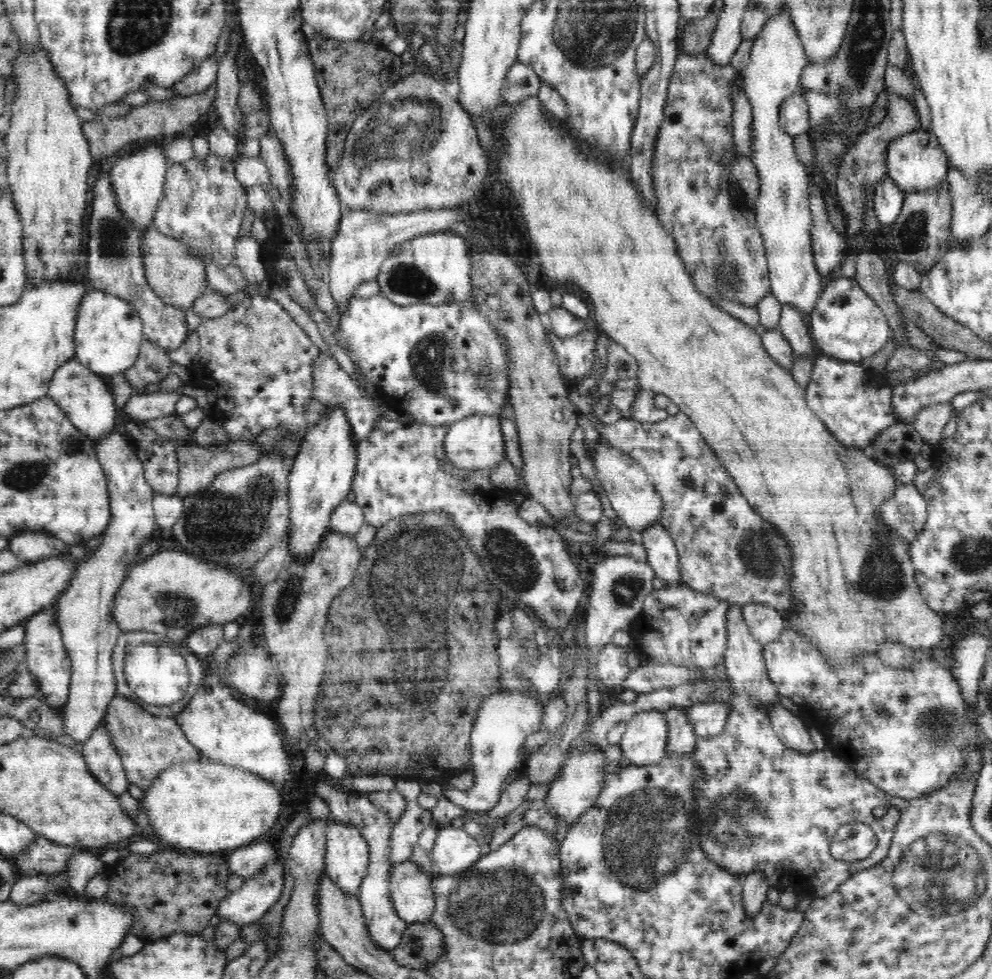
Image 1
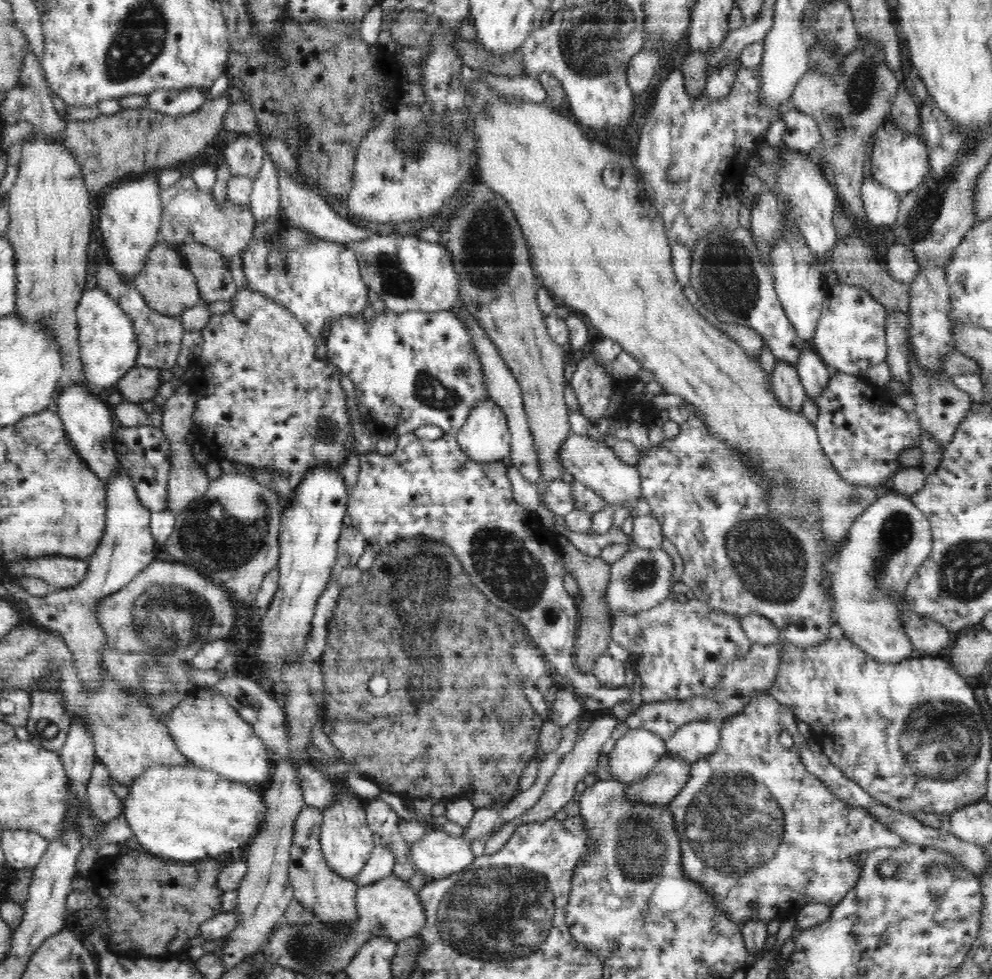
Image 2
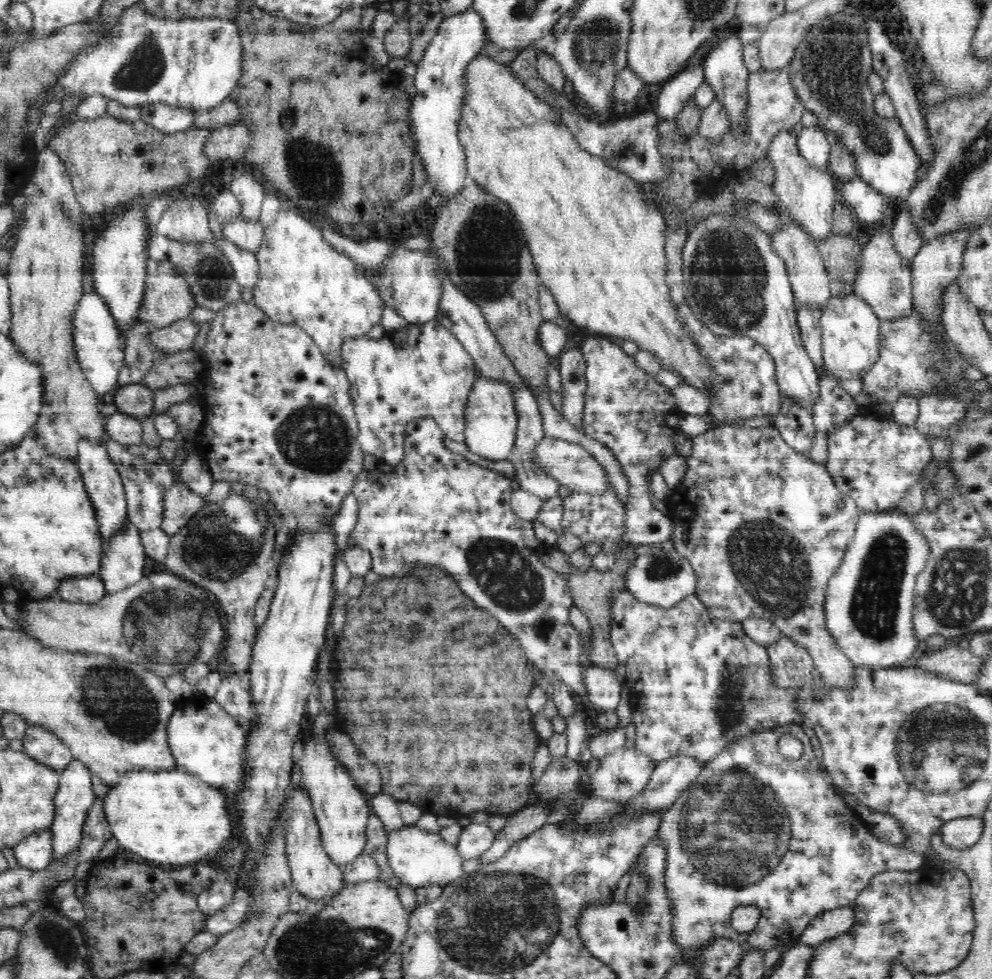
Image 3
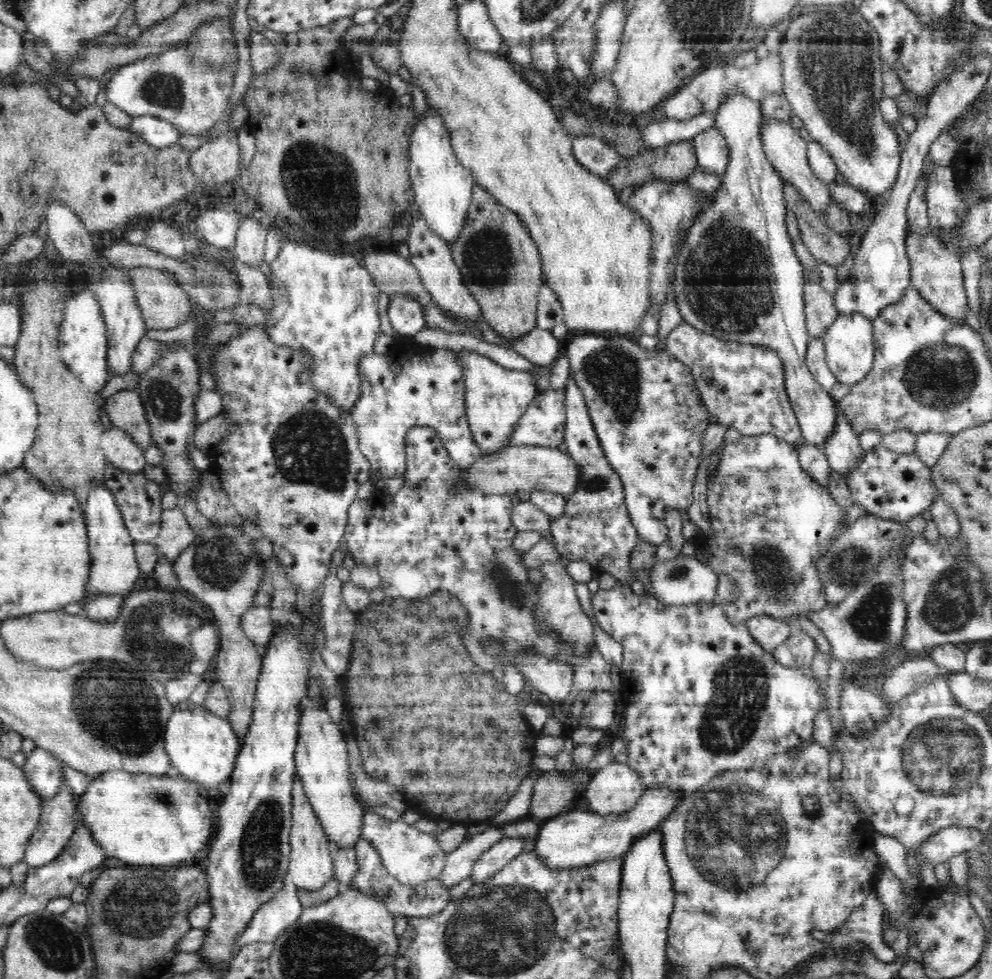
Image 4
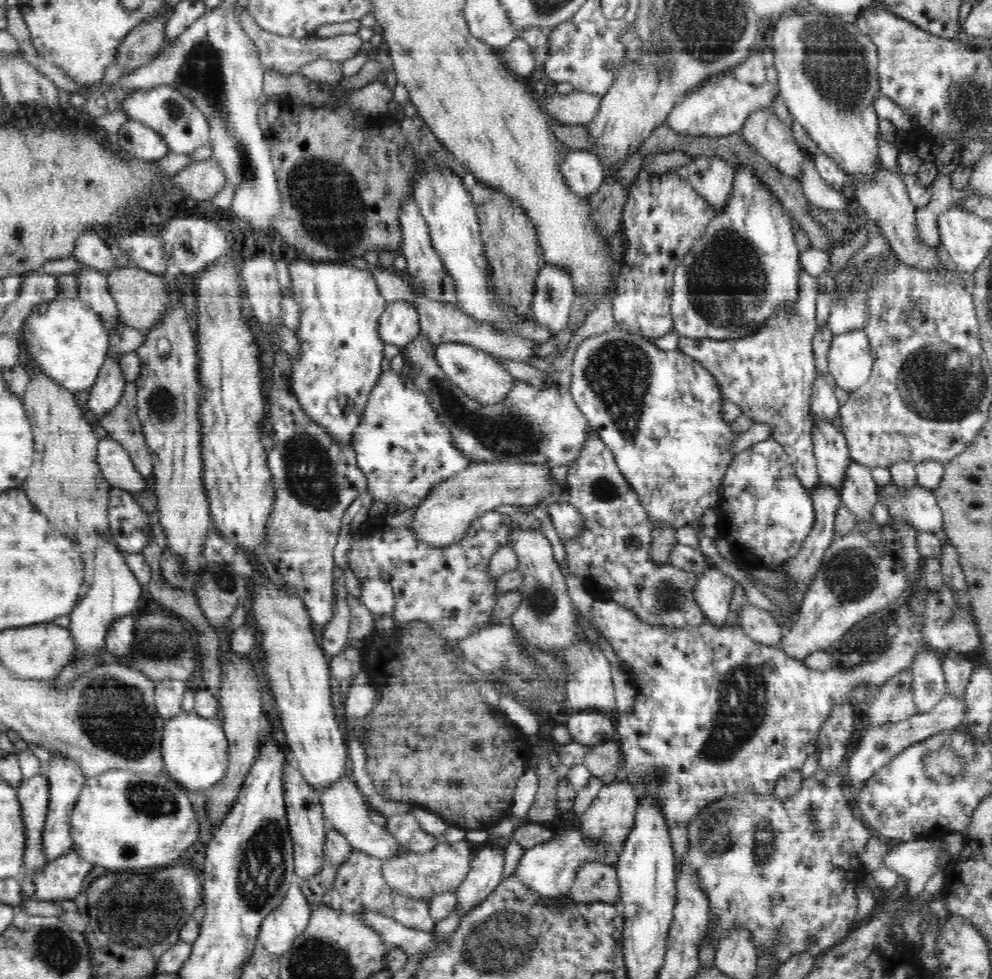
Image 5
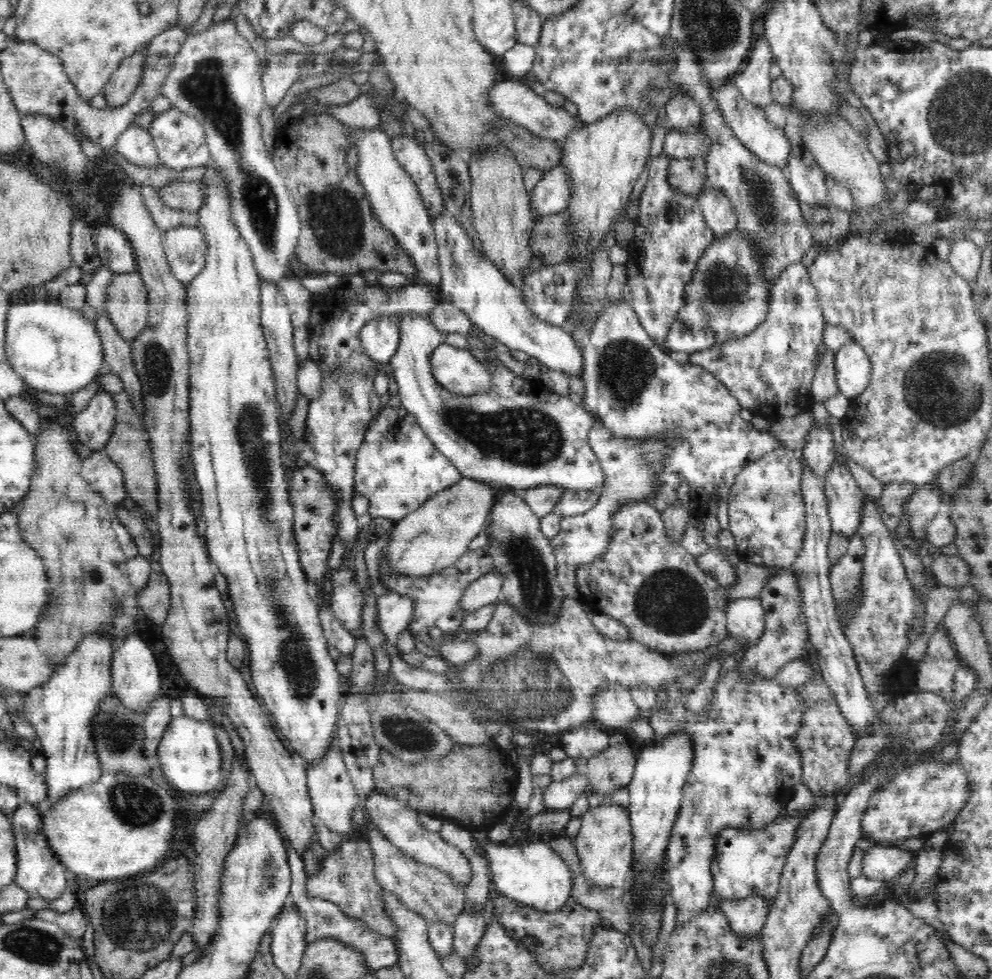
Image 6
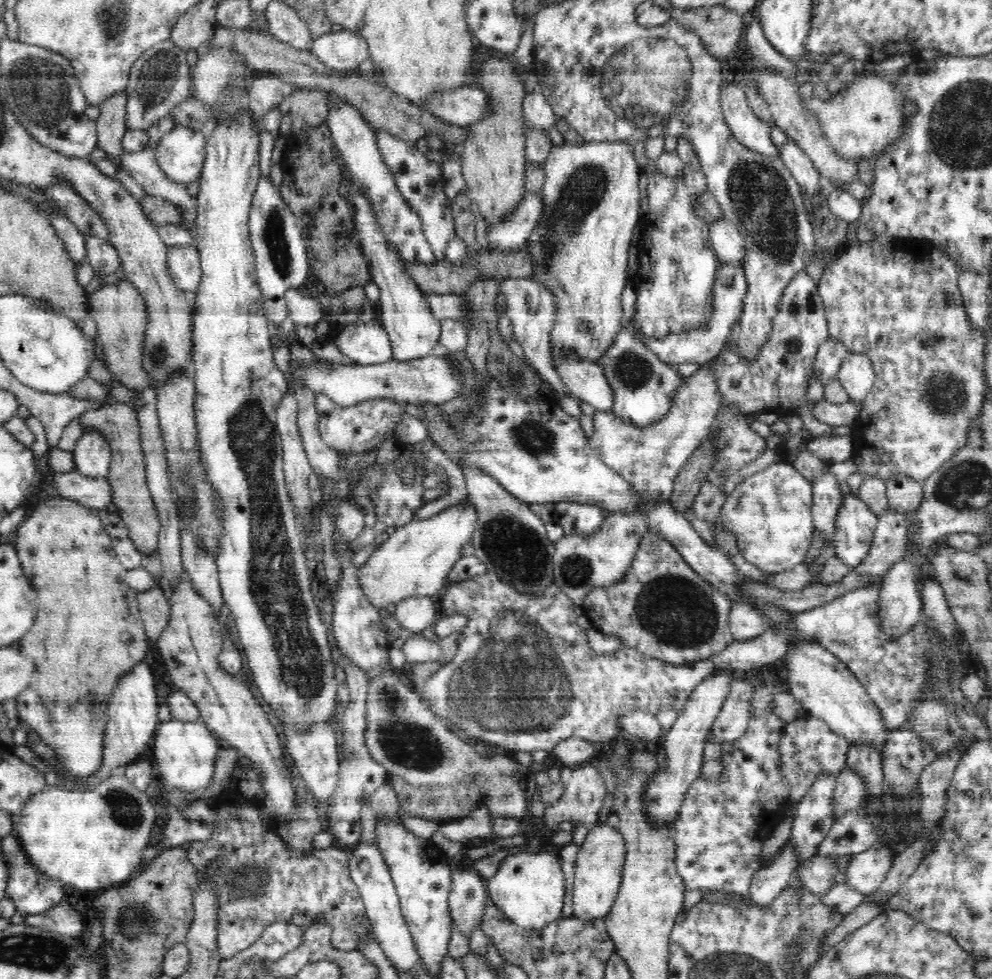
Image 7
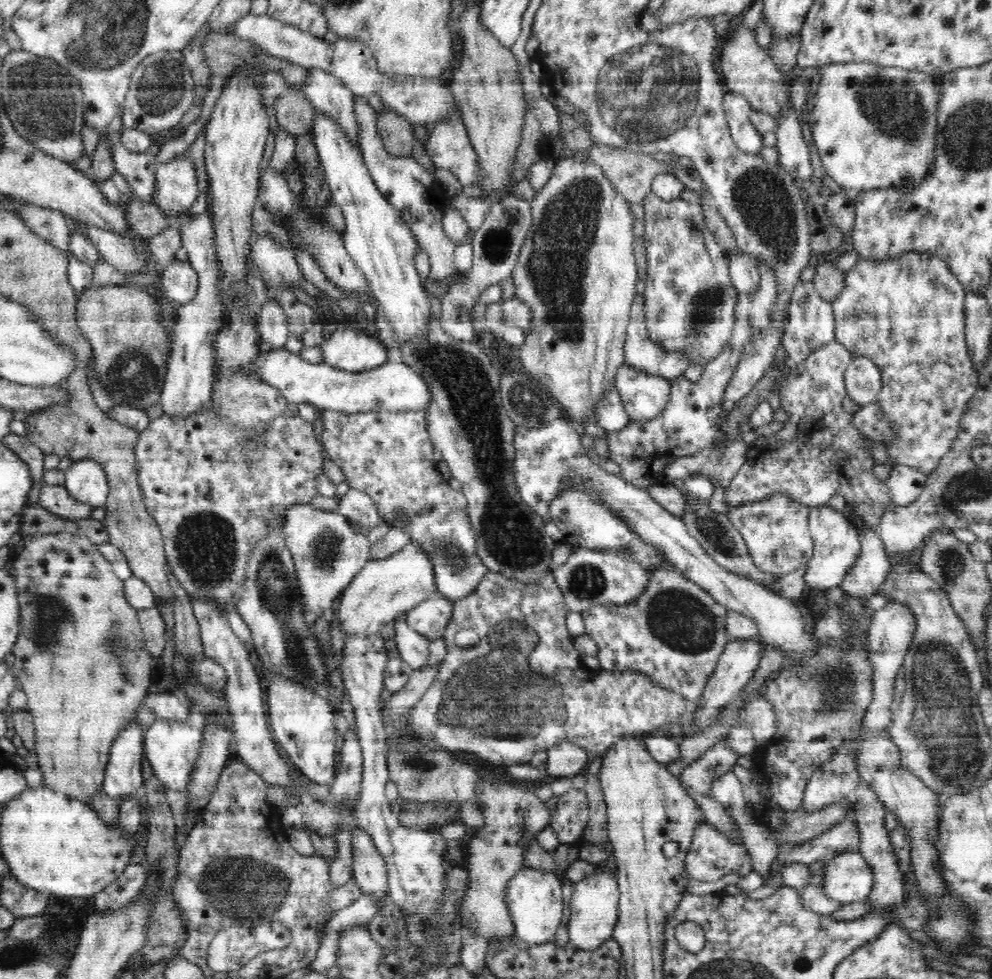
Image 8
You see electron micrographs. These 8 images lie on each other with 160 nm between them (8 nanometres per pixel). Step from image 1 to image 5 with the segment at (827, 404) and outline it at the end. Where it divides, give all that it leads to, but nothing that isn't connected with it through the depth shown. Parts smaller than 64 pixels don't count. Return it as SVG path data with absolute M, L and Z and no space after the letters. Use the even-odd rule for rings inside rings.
M893 478L890 484L879 486L878 493L880 494L877 500L883 500L887 504L887 511L891 520L903 520L918 531L935 534L938 530L943 530L943 512L939 507L936 495L933 492L929 492L926 488L921 488L917 481L912 488L901 490Z

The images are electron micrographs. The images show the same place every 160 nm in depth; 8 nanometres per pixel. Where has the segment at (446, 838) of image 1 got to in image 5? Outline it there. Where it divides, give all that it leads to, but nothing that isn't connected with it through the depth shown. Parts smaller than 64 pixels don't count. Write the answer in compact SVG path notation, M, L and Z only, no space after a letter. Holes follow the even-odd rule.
M349 771L342 774L342 778L338 782L330 784L330 788L324 788L320 792L320 805L322 805L327 827L344 834L353 849L378 858L382 862L392 859L401 851L410 852L401 846L401 843L390 833L390 830L372 822L370 818L372 809L367 804L364 794L360 792Z

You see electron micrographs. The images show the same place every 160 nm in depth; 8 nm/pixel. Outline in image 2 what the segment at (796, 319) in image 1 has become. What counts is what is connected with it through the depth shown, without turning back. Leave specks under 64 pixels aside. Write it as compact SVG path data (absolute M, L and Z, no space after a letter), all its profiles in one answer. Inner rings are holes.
M806 342L802 346L798 368L795 368L795 370L799 375L803 388L806 390L806 394L815 402L815 405L818 402L817 398L820 393L826 390L826 384L828 384L830 376L836 374L836 370L828 367Z

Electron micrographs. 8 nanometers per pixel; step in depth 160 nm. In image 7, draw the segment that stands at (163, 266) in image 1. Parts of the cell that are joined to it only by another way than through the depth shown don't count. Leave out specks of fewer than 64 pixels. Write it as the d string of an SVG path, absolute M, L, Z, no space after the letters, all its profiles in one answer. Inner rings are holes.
M123 279L112 284L93 287L89 293L88 310L96 321L97 334L104 347L106 368L124 387L142 392L150 385L150 375L142 367L142 352L147 329L147 304L131 281Z

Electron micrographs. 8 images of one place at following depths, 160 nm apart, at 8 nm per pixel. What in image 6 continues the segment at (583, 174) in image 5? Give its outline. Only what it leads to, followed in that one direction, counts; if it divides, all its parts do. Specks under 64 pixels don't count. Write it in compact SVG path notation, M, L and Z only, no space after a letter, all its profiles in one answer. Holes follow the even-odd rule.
M558 163L546 172L533 188L530 202L532 219L538 221L540 219L536 219L537 216L542 218L563 211L568 206L570 198L570 175L566 173L566 167Z

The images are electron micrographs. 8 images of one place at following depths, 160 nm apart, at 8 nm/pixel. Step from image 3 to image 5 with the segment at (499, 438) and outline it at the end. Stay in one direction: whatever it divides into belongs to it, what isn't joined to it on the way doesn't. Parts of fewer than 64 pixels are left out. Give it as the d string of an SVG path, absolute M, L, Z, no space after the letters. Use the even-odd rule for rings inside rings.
M448 342L437 345L435 360L448 380L482 405L493 406L502 403L506 394L510 394L517 384L517 380L500 365L500 361L466 343Z

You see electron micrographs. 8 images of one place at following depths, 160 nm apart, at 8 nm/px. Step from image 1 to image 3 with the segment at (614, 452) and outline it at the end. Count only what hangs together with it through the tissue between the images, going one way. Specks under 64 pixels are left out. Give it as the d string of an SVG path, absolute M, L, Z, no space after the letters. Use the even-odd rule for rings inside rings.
M545 436L534 450L534 461L561 485L563 491L604 495L611 490L609 474L581 444Z

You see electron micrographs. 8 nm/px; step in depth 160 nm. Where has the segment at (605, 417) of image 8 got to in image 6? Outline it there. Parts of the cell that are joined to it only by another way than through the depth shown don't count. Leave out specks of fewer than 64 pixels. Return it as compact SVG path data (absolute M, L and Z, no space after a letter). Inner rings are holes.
M444 210L431 220L438 245L441 284L440 300L463 310L468 318L491 339L505 344L510 350L523 351L540 362L543 370L562 371L570 378L584 378L584 357L578 343L564 327L540 321L528 309L519 286L511 283L486 256L482 255L466 227Z

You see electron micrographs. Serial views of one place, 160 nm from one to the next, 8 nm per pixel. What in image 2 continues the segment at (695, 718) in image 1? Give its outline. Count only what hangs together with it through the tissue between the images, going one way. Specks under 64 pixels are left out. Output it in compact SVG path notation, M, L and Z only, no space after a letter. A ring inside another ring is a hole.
M698 719L683 724L665 741L668 755L680 755L691 766L712 754L720 742L721 721Z

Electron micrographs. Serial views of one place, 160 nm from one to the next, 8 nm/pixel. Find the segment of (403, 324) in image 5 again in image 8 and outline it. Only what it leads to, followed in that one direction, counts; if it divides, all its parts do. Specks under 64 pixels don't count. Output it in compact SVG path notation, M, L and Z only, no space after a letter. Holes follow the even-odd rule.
M338 328L321 348L324 364L347 372L368 372L388 361L385 344L359 328Z

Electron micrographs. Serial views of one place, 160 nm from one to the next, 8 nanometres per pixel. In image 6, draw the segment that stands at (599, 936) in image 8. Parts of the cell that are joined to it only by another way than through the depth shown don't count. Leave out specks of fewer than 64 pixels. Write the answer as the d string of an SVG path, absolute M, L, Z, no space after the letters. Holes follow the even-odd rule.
M612 802L609 806L590 807L581 820L580 832L573 841L587 882L603 890L627 887L634 854L629 810Z

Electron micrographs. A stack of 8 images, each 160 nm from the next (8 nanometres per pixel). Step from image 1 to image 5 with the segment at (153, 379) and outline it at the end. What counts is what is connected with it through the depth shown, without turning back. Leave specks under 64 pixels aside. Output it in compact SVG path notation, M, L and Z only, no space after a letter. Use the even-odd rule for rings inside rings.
M127 382L118 406L106 414L98 423L104 427L111 439L118 441L128 451L134 468L146 480L154 475L153 460L142 432L137 414L137 387L135 382Z

